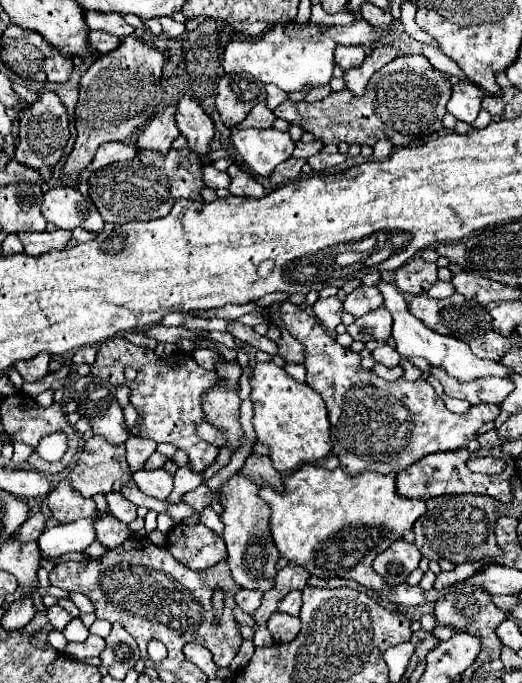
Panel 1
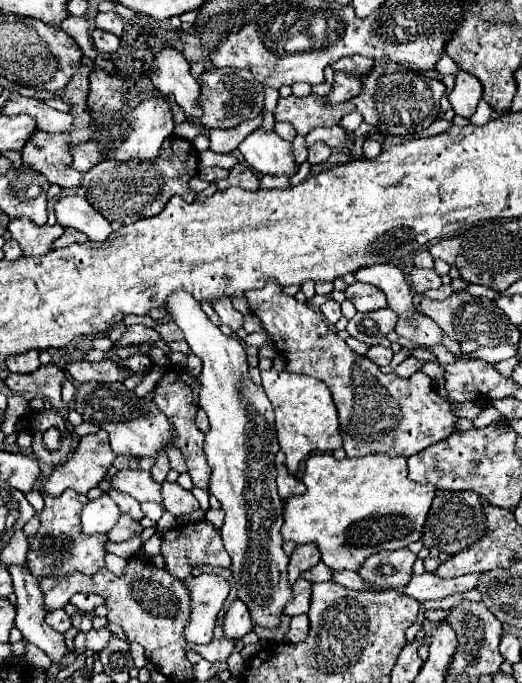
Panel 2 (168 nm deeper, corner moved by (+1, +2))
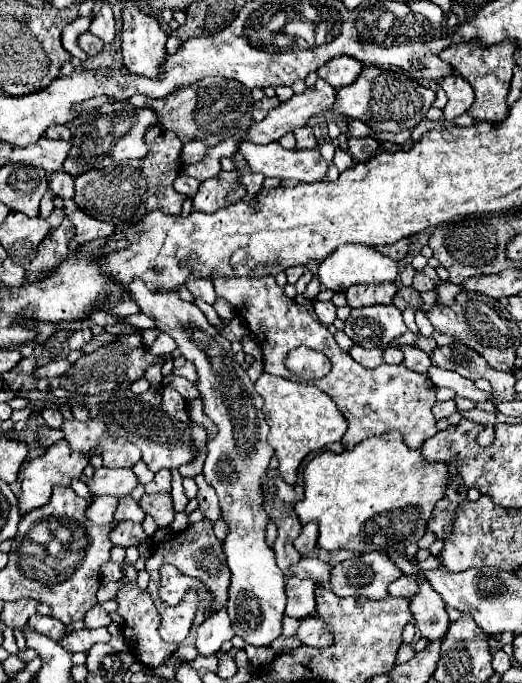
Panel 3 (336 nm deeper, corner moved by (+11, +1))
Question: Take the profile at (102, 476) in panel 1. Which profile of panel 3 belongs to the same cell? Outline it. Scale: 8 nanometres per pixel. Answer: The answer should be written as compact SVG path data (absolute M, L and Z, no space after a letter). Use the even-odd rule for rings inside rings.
M58 441L56 445L48 447L44 455L40 457L34 457L28 461L28 465L24 467L24 481L22 481L22 493L18 495L18 507L20 507L20 515L26 515L42 505L46 505L50 501L50 495L52 495L52 487L54 485L70 485L72 479L80 477L84 467L88 465L88 459L90 455L82 457L74 451L70 451L68 443L64 441Z

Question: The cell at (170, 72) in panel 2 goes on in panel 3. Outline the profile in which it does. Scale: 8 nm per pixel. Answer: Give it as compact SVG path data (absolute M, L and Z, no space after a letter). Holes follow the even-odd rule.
M126 1L122 21L124 67L144 77L160 75L166 59L166 33L158 19L142 11L134 1Z

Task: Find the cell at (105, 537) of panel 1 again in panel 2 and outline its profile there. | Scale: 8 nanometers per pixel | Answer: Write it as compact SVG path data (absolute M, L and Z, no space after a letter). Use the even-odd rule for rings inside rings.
M122 514L122 516L118 518L116 526L114 526L106 536L108 536L110 542L124 542L124 540L128 540L128 538L140 536L142 530L144 530L144 528L140 526L140 522L132 520L128 514Z

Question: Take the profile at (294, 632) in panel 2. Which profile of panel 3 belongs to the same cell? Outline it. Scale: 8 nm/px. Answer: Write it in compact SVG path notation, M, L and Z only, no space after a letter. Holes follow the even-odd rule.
M318 617L302 619L296 635L302 639L304 645L310 647L330 647L334 643L334 633L328 631L326 623Z

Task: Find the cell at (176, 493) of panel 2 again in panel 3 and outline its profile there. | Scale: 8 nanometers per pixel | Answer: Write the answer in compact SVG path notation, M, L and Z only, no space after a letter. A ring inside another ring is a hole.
M158 493L158 495L144 495L138 505L146 515L152 515L158 527L168 527L174 519L174 507L172 507L172 497Z

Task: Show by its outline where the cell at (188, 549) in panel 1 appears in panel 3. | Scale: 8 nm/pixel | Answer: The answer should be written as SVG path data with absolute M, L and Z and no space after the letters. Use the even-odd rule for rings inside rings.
M202 519L194 525L190 525L186 531L180 531L178 535L174 535L172 539L158 543L154 547L154 551L158 551L158 569L164 563L170 563L174 567L178 567L184 575L198 579L204 589L208 589L212 593L212 605L210 611L216 613L218 609L226 607L226 599L228 599L228 585L230 585L230 569L222 551L222 541L214 535L212 531L212 521L210 519Z

